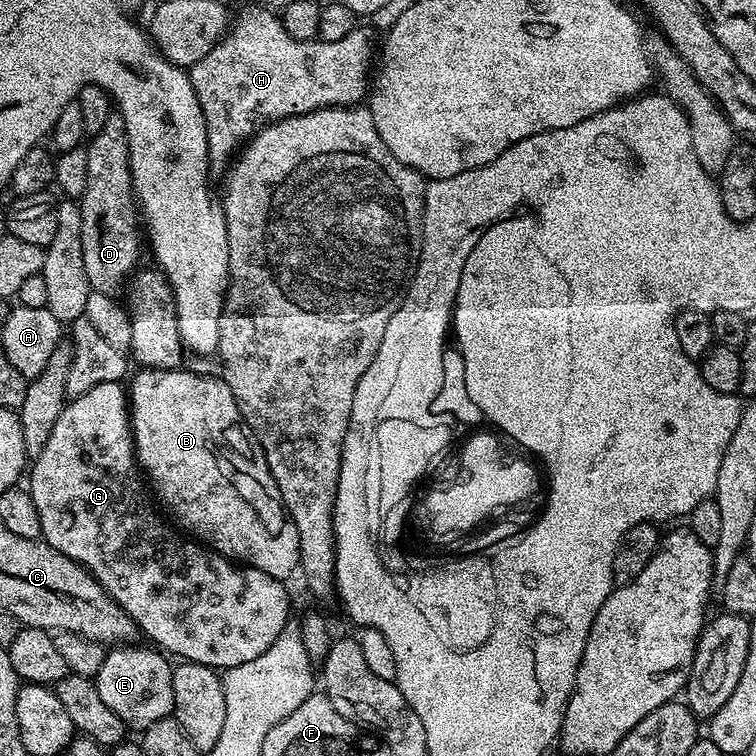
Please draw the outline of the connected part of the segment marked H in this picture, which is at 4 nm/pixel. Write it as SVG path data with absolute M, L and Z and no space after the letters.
M263 6L246 9L237 20L235 17L231 21L224 38L216 43L214 50L210 50L206 58L193 64L190 69L192 85L206 118L209 161L213 165L227 165L228 155L232 151L233 155L245 141L275 120L306 114L319 108L359 105L369 95L370 69L373 64L372 32L364 26L350 30L350 34L346 34L346 38L339 42L326 42L319 38L299 40L286 34L286 26L273 9Z

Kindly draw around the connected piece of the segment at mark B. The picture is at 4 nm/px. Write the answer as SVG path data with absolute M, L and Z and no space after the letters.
M140 368L137 376L131 377L130 427L136 444L137 465L150 484L152 479L160 495L159 503L168 507L167 515L185 533L193 532L188 534L241 566L257 568L262 574L287 581L288 576L297 575L300 567L298 530L284 510L262 446L242 418L238 402L234 402L234 394L230 394L230 386L223 378L184 371L180 368Z

